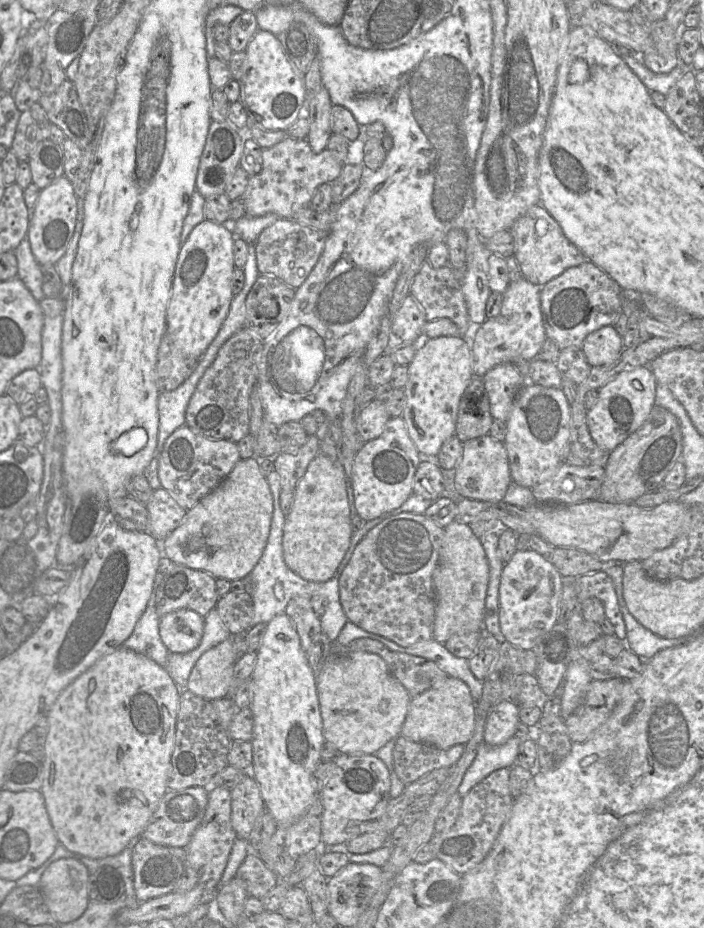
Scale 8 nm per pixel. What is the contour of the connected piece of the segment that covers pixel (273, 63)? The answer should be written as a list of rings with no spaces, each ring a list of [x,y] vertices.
[[[258,29],[245,49],[243,74],[238,80],[239,101],[246,110],[250,126],[268,131],[283,130],[293,123],[304,110],[306,90],[303,76],[285,56],[277,37]]]

